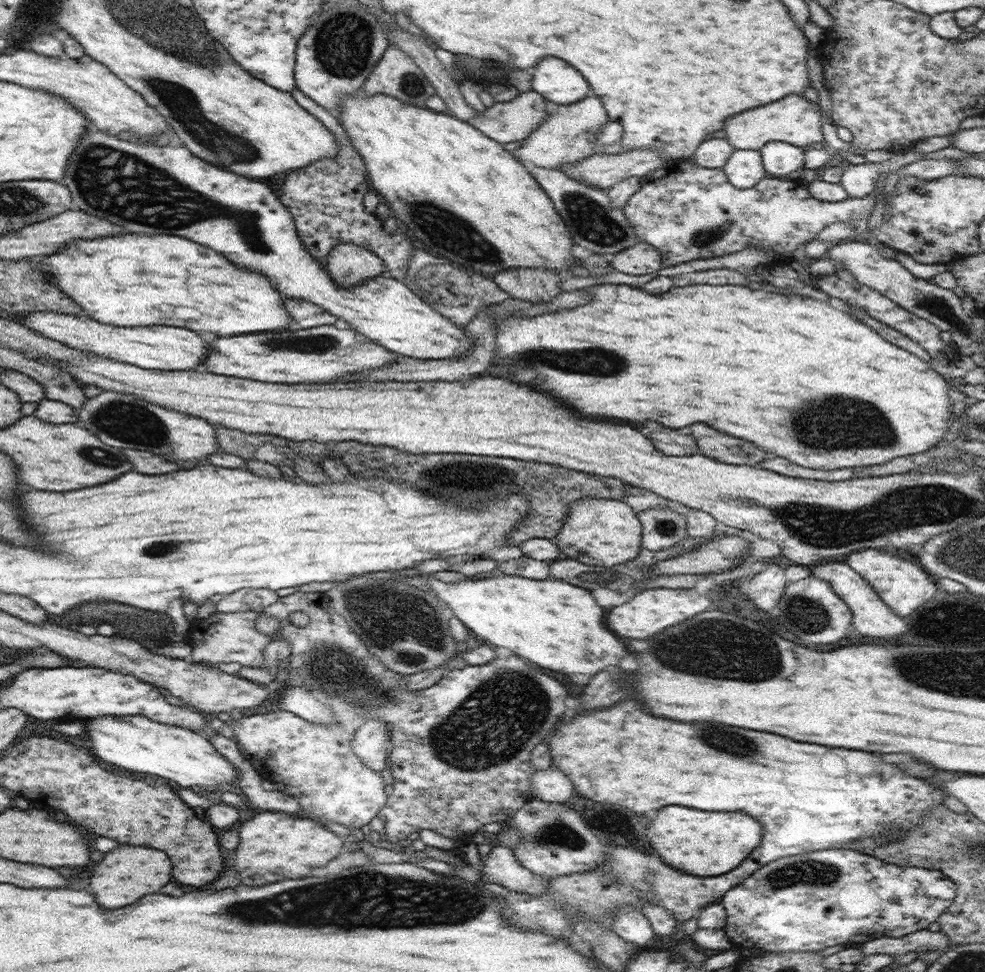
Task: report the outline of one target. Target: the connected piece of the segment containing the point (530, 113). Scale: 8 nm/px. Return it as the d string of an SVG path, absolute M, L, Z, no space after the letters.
M531 89L518 94L515 100L511 102L496 102L494 106L490 106L485 112L478 113L478 115L474 115L474 117L466 121L478 128L488 138L496 140L502 146L511 147L523 141L532 131L536 131L536 127L540 127L540 123L548 119L552 107L548 100L544 99L541 94L538 94L538 91Z

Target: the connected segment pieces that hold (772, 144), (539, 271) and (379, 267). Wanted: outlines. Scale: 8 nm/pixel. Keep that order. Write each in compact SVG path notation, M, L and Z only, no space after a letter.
M768 141L759 151L768 176L788 178L793 171L805 168L805 149L789 142Z
M514 268L504 274L498 274L494 282L512 298L540 304L550 302L562 290L558 278L562 280L561 274L546 268Z
M336 244L327 257L326 268L340 288L352 288L364 280L382 275L385 270L380 256L358 244Z

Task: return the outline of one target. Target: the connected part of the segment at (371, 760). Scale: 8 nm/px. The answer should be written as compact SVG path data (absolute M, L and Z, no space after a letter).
M366 720L352 741L352 750L374 772L383 772L393 743L388 736L388 724L382 720Z

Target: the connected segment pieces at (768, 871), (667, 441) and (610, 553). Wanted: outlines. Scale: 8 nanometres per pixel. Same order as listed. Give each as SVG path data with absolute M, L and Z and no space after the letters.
M843 847L808 852L804 856L786 856L756 870L748 880L728 890L720 904L728 920L726 929L732 943L738 947L762 948L769 952L822 951L830 946L861 946L880 937L902 937L924 929L936 922L957 893L952 879L937 870L902 867L884 862L868 854Z
M656 428L648 434L648 438L652 440L654 448L658 448L660 452L668 455L691 455L699 452L697 442L694 442L692 434L686 428L678 428L678 430L670 430L670 428Z
M583 498L576 504L570 504L568 518L555 542L568 558L580 560L584 564L622 566L626 561L634 560L639 556L642 548L641 521L626 501Z

